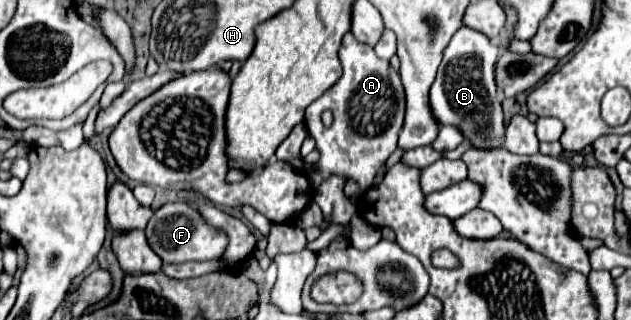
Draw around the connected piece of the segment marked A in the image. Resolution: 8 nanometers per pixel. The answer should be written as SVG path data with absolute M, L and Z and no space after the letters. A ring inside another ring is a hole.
M346 34L342 40L338 56L344 68L342 78L306 108L304 122L320 150L316 170L306 172L306 176L316 188L330 174L340 174L354 178L364 192L372 186L376 170L388 160L398 144L398 130L402 128L404 118L404 90L396 70L392 70L388 62L382 62L370 46L358 42L352 34ZM326 110L334 114L330 126L322 124L322 112Z

